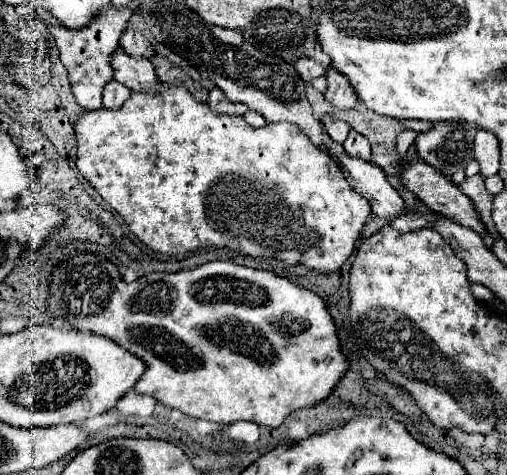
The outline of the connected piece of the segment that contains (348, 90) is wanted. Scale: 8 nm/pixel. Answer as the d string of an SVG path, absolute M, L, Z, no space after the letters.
M329 67L325 79L327 79L327 91L323 95L333 107L353 109L357 105L357 95L353 95L353 87L349 87L349 81L341 77L339 71L333 71L333 67Z

